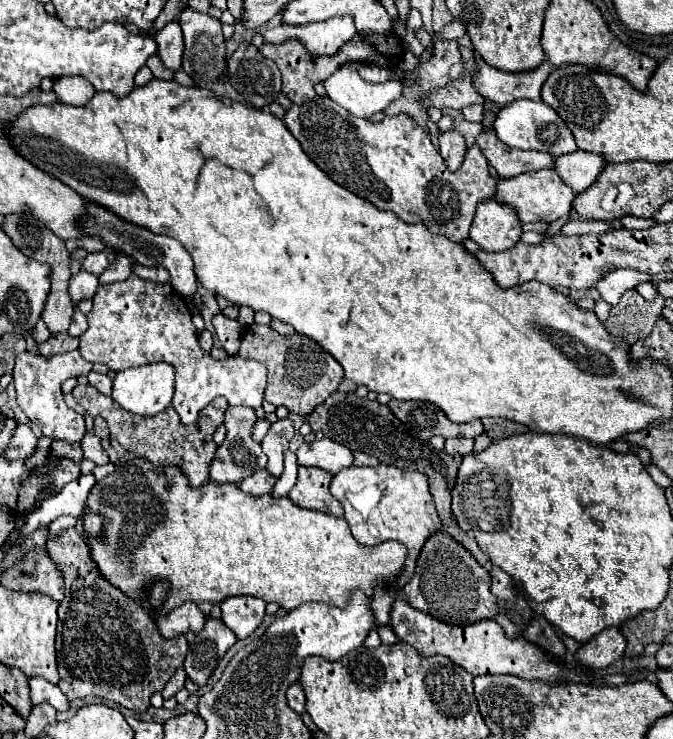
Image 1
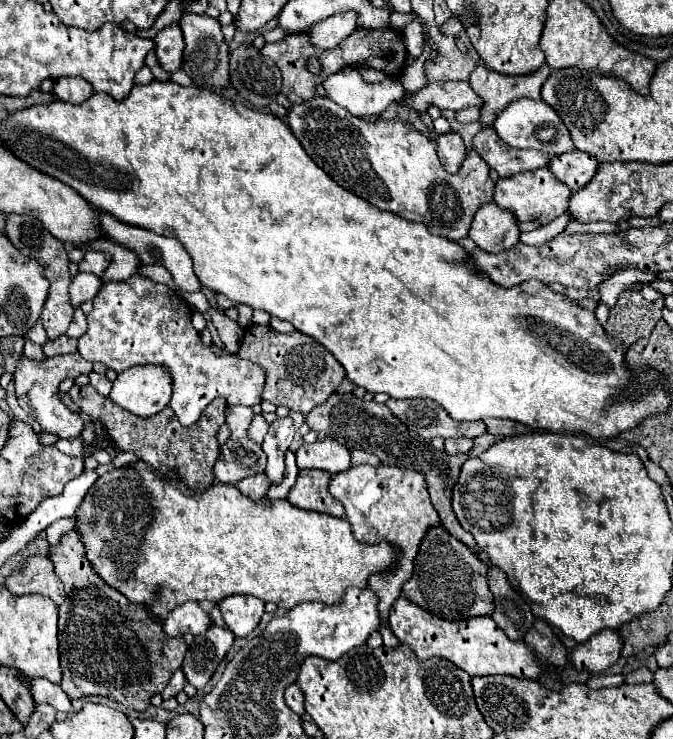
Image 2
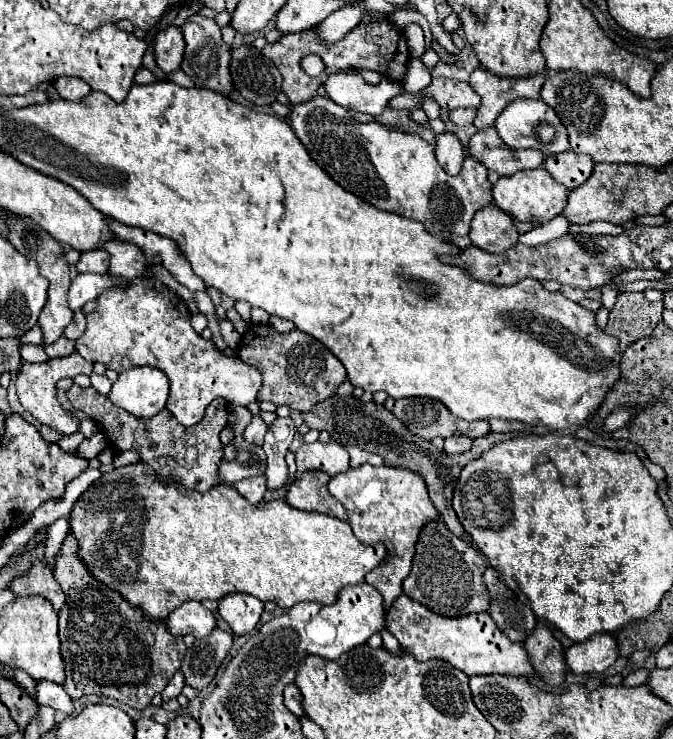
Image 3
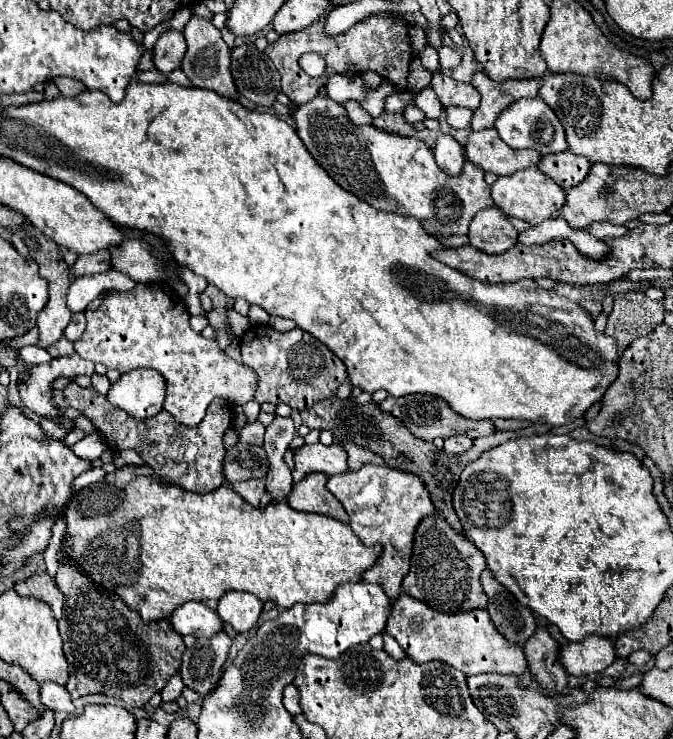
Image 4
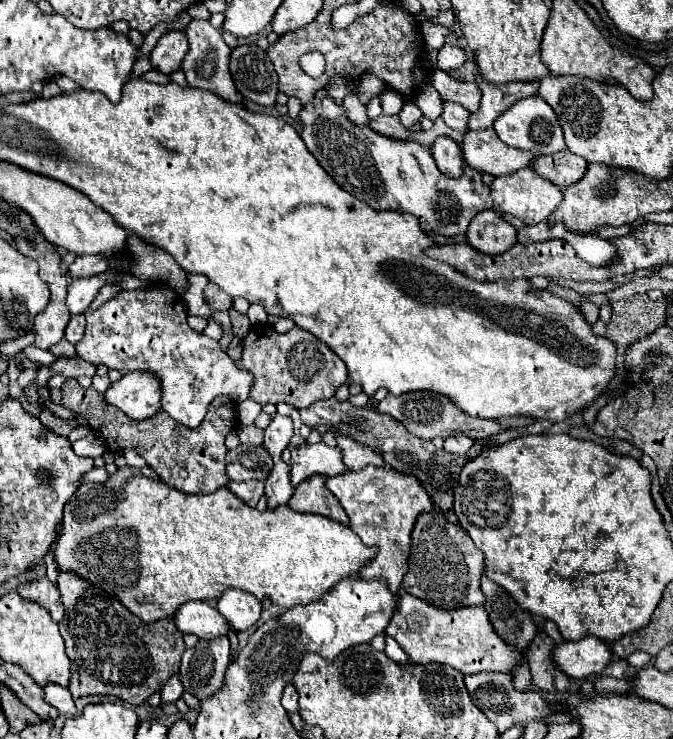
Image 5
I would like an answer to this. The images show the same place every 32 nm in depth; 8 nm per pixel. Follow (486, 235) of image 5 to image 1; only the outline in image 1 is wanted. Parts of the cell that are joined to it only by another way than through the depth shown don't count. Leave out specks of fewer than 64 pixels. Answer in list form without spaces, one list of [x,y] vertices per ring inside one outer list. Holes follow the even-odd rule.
[[[488,198],[478,204],[470,238],[486,252],[502,252],[512,248],[522,234],[522,222],[508,208],[508,204],[496,204],[496,198]]]

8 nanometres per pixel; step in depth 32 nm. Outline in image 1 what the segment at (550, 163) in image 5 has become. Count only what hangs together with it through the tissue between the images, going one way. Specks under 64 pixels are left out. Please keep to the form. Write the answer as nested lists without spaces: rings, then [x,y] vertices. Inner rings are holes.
[[[578,150],[556,158],[554,170],[570,188],[574,188],[576,192],[584,192],[588,184],[596,182],[596,176],[600,176],[600,172],[604,170],[604,164],[606,164],[604,156]]]

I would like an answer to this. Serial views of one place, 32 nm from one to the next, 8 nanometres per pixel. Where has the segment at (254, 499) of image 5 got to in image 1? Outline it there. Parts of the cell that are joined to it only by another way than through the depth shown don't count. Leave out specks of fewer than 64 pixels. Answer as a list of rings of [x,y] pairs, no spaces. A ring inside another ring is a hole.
[[[264,468],[260,472],[254,472],[250,478],[242,480],[240,482],[240,488],[244,492],[254,494],[254,496],[262,496],[262,494],[268,494],[274,488],[274,484],[276,484],[276,478]]]

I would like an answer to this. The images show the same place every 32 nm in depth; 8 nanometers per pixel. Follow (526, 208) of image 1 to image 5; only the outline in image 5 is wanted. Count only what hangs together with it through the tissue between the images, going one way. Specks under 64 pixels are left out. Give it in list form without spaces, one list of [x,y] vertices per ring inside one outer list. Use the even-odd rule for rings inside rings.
[[[524,168],[508,176],[498,176],[492,182],[490,190],[492,190],[494,206],[500,212],[512,214],[526,224],[540,224],[542,220],[546,220],[560,206],[560,200],[564,196],[560,188],[556,188],[550,180],[544,180],[544,176],[540,176],[538,172],[532,172],[532,168]]]

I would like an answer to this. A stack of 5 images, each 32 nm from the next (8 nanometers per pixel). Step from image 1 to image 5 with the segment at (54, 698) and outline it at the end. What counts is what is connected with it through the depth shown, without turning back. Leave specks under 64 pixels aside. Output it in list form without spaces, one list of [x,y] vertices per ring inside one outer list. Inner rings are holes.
[[[46,684],[44,686],[44,702],[54,706],[58,712],[64,712],[64,714],[74,714],[76,712],[76,706],[74,706],[74,700],[72,700],[68,688],[60,688],[56,684]]]

